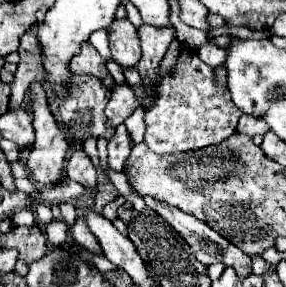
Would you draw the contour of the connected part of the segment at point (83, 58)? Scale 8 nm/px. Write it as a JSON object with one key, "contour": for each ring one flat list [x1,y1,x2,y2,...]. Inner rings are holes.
{"contour":[[88,41,84,45,80,45,80,53,76,57,72,57,72,65,68,67,68,71,72,75,92,75,92,77,98,77,104,83,104,87,108,87,108,89,114,87,114,79,108,73,104,59,100,57,100,53]]}

